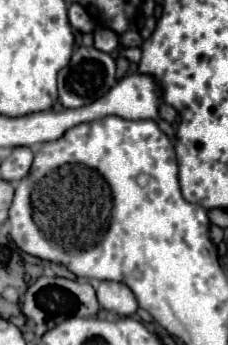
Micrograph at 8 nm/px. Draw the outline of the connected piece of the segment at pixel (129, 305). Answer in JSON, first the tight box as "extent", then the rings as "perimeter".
{"extent":[96,281,138,317],"perimeter":[[[100,281],[100,287],[96,289],[96,297],[102,309],[116,311],[120,317],[132,315],[138,309],[134,293],[118,281]]]}

